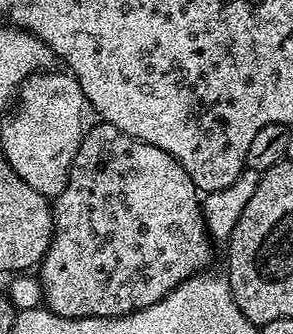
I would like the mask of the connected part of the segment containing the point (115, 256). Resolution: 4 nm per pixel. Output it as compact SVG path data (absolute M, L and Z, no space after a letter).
M104 120L98 123L98 126L90 125L84 131L81 147L70 166L65 190L52 203L53 239L39 267L44 305L51 312L64 318L121 318L125 314L134 314L135 311L147 308L166 298L179 283L187 281L193 274L202 273L209 262L211 235L205 229L202 195L197 185L191 180L191 176L187 176L187 172L177 163L177 159L163 152L163 148L155 148L155 144L147 144L127 136L119 128L115 128Z

